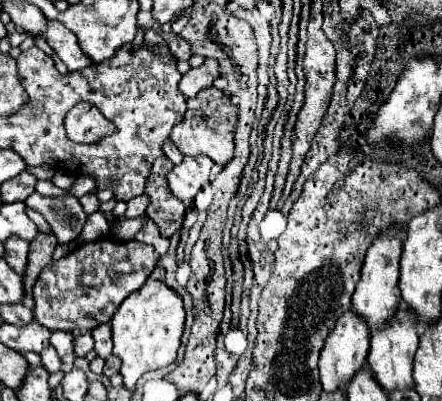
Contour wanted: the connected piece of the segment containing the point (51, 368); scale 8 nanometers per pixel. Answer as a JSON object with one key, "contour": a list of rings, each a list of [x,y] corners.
{"contour":[[[54,346],[44,348],[44,352],[40,352],[40,358],[42,358],[42,362],[44,362],[44,368],[46,368],[50,374],[54,374],[54,372],[58,372],[58,370],[62,368],[62,360],[60,360],[60,356],[58,356],[58,352],[56,352]]]}

